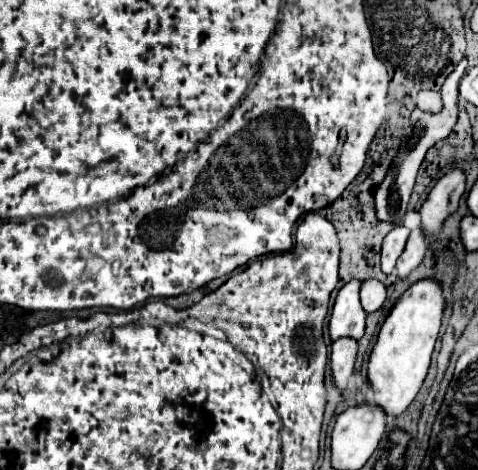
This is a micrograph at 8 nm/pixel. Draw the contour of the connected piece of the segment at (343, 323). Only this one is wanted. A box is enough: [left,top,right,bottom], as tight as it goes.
[330,279,366,339]

